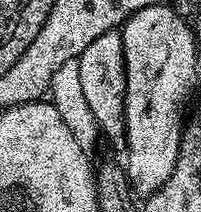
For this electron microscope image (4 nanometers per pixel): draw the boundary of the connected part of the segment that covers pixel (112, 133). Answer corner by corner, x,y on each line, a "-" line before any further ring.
119,30
106,32
94,39
86,50
83,51
79,63
82,92
85,94
86,103
98,122
103,138
120,151
127,148
125,139
125,49

